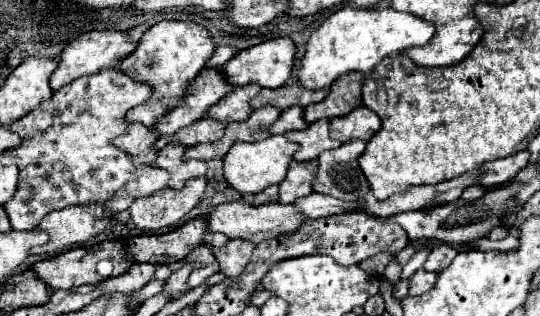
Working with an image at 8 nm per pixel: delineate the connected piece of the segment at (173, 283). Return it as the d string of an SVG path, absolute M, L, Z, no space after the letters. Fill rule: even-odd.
M185 265L185 267L177 269L177 271L173 271L173 273L171 273L171 277L167 279L165 291L169 291L175 299L177 299L177 297L181 297L181 295L187 291L187 289L185 289L185 285L187 285L187 277L189 277L189 273L191 273L193 269L195 269L195 267Z

